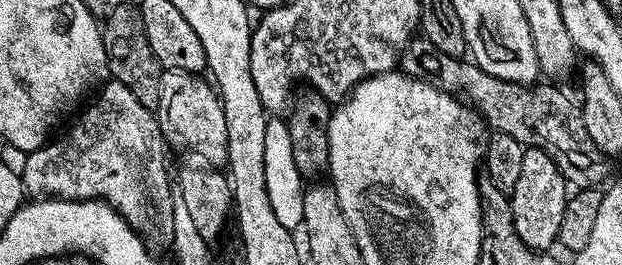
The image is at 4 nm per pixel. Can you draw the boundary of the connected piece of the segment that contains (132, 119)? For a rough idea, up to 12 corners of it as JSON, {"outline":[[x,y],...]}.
{"outline":[[125,84],[24,157],[39,200],[174,236],[159,119]]}

